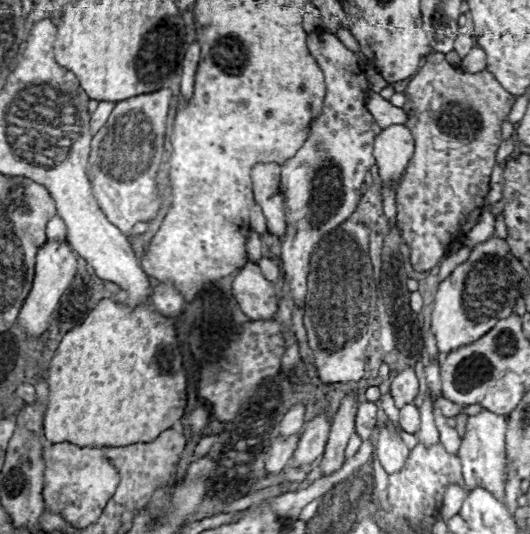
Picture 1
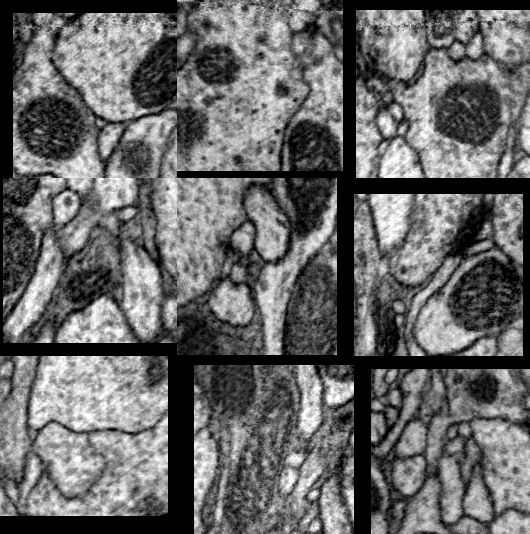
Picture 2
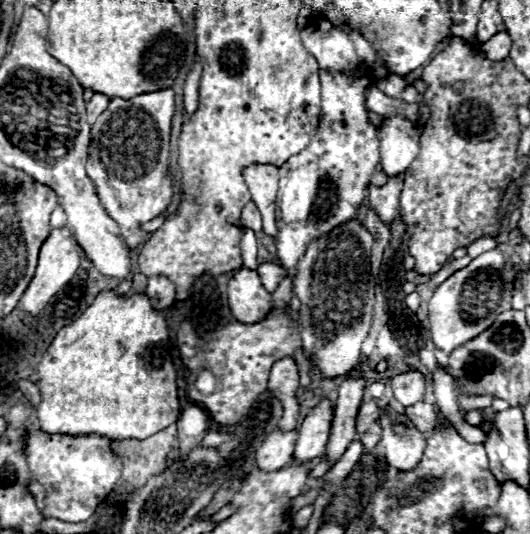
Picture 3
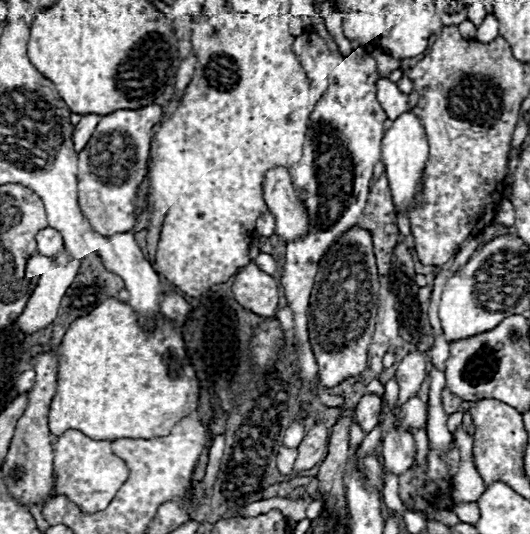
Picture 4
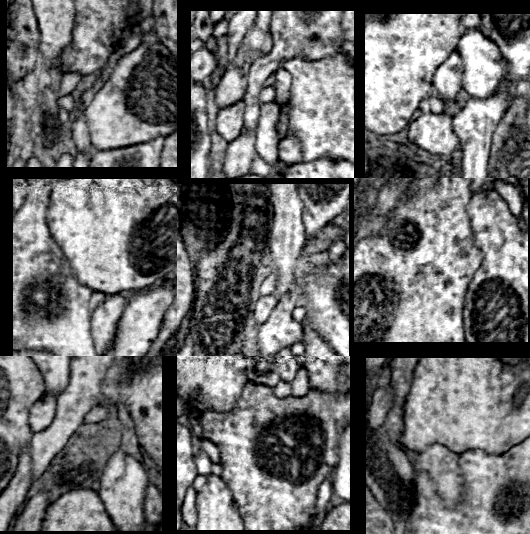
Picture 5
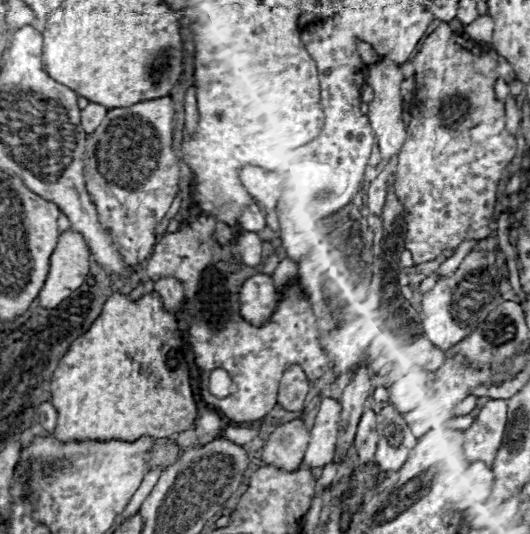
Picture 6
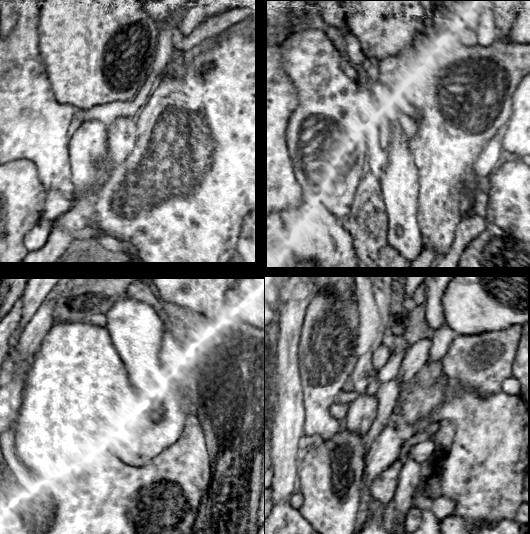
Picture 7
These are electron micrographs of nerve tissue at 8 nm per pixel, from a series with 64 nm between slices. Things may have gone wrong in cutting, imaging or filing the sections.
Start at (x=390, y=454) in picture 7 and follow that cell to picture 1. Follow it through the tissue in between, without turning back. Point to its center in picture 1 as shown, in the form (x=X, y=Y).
(x=410, y=417)

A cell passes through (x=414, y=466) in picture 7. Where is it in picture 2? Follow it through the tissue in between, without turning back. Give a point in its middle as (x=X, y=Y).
(x=490, y=384)

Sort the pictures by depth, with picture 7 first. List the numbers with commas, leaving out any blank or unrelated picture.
7, 5, 2, 4, 1, 3, 6

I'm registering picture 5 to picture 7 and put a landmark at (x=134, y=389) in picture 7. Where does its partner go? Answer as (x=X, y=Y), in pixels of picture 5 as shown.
(x=502, y=374)

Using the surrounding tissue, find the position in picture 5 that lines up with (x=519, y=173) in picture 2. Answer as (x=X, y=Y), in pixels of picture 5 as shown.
(x=336, y=516)

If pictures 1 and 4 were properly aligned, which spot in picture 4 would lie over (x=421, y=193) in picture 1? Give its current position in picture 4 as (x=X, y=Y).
(x=434, y=192)

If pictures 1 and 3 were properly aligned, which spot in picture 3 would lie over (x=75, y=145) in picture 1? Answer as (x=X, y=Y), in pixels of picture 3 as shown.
(x=72, y=139)

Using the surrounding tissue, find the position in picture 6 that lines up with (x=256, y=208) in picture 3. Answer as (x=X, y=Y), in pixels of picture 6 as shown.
(x=260, y=213)

